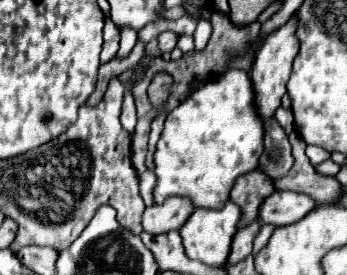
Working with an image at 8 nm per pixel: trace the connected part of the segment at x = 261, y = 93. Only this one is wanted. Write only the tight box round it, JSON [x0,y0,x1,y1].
[250,16,300,118]

